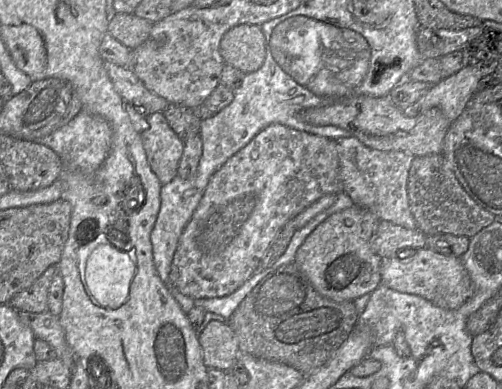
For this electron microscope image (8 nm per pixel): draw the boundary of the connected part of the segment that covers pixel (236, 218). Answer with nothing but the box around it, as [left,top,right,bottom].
[170,124,342,299]

